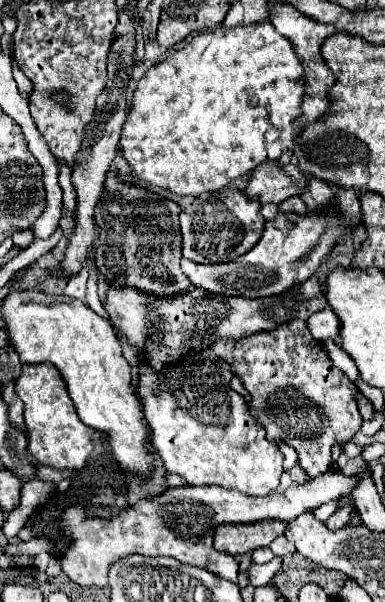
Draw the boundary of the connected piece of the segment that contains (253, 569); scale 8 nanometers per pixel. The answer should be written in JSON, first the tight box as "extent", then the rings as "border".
{"extent":[248,558,280,586],"border":[[[272,558],[270,562],[266,564],[250,564],[248,568],[248,582],[252,586],[266,586],[272,582],[272,576],[276,574],[276,570],[280,568],[280,558]]]}

